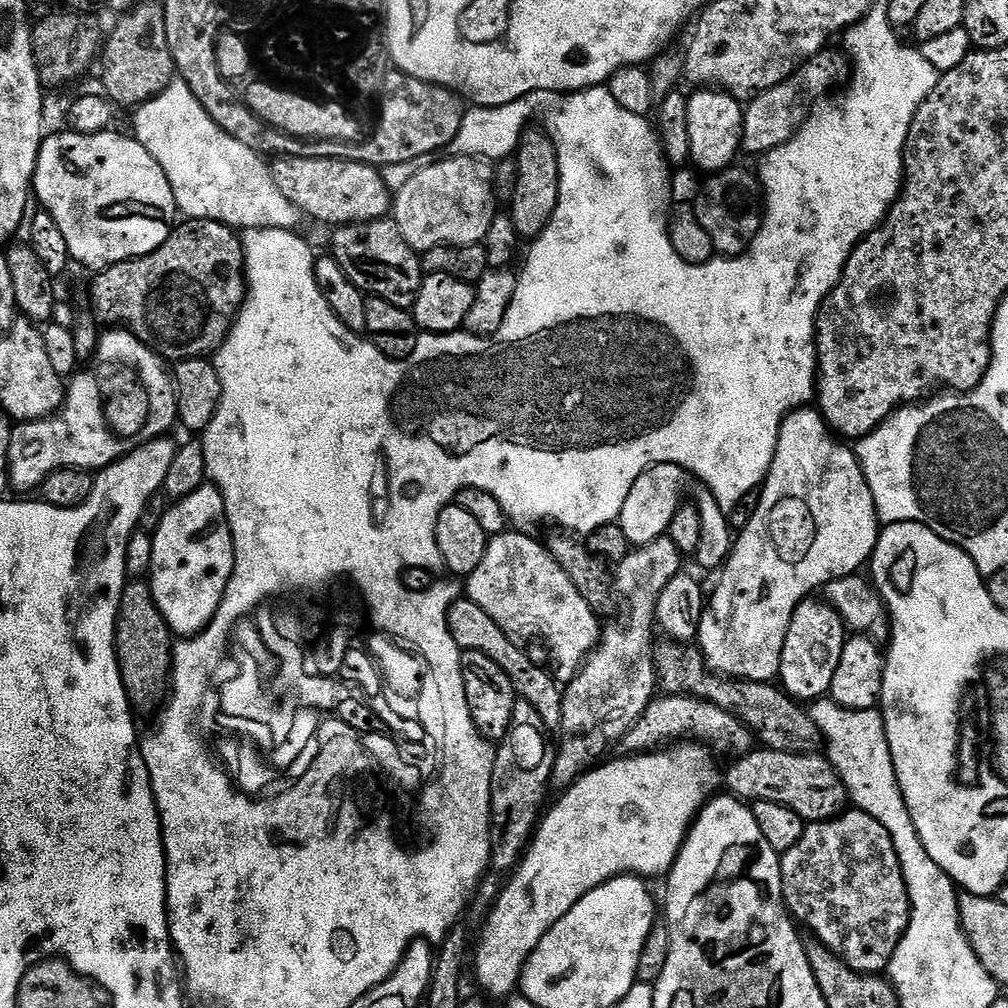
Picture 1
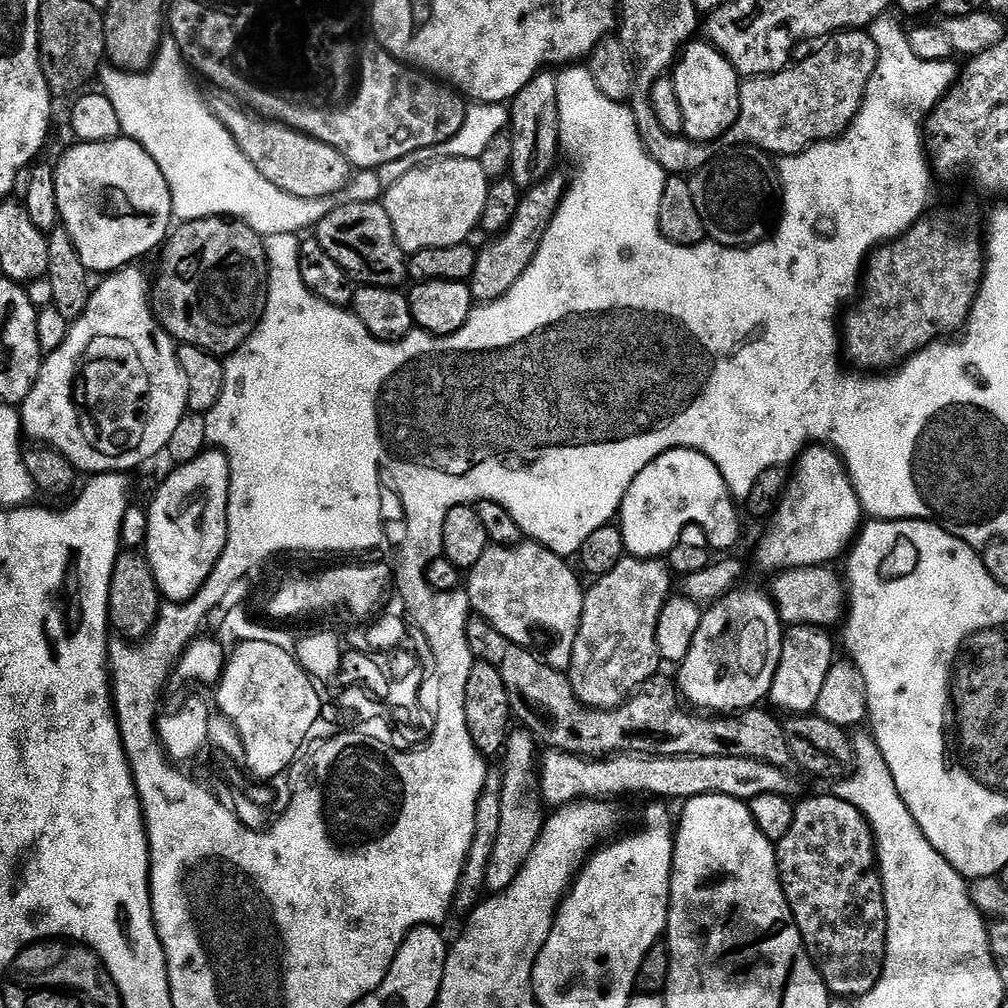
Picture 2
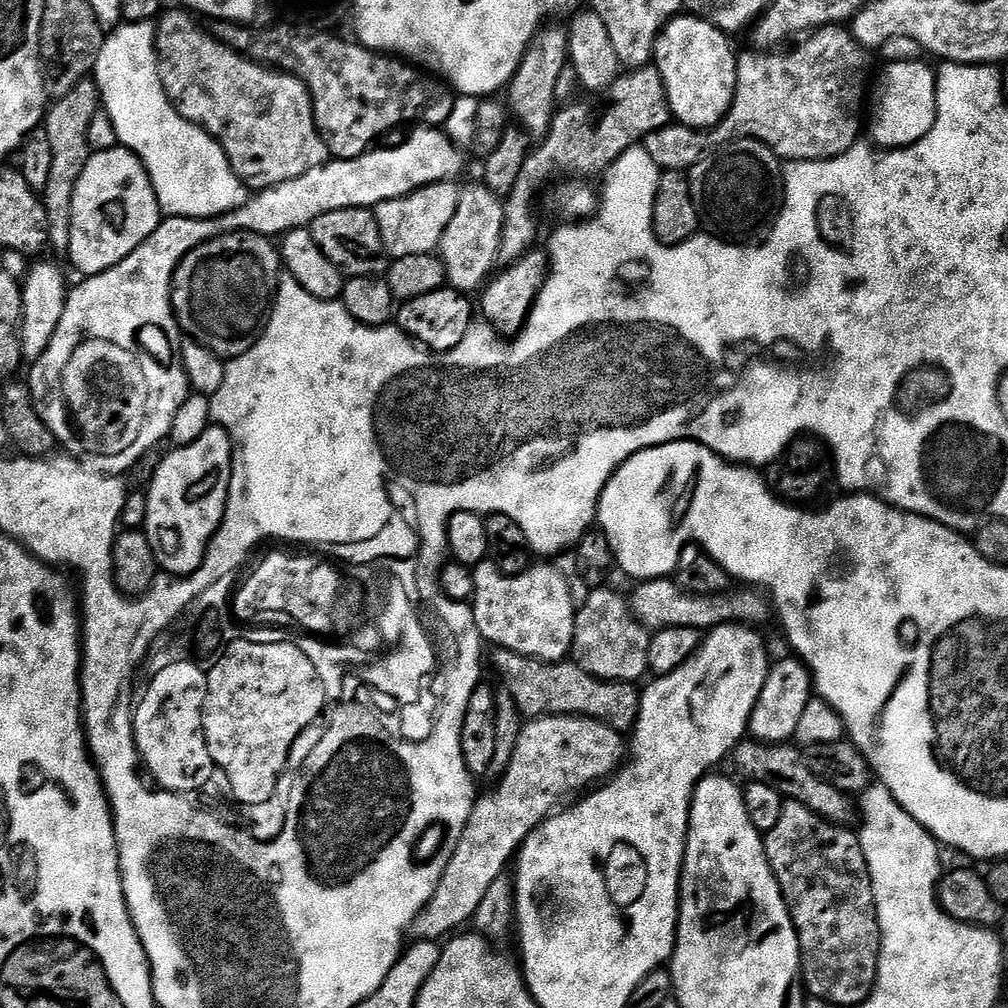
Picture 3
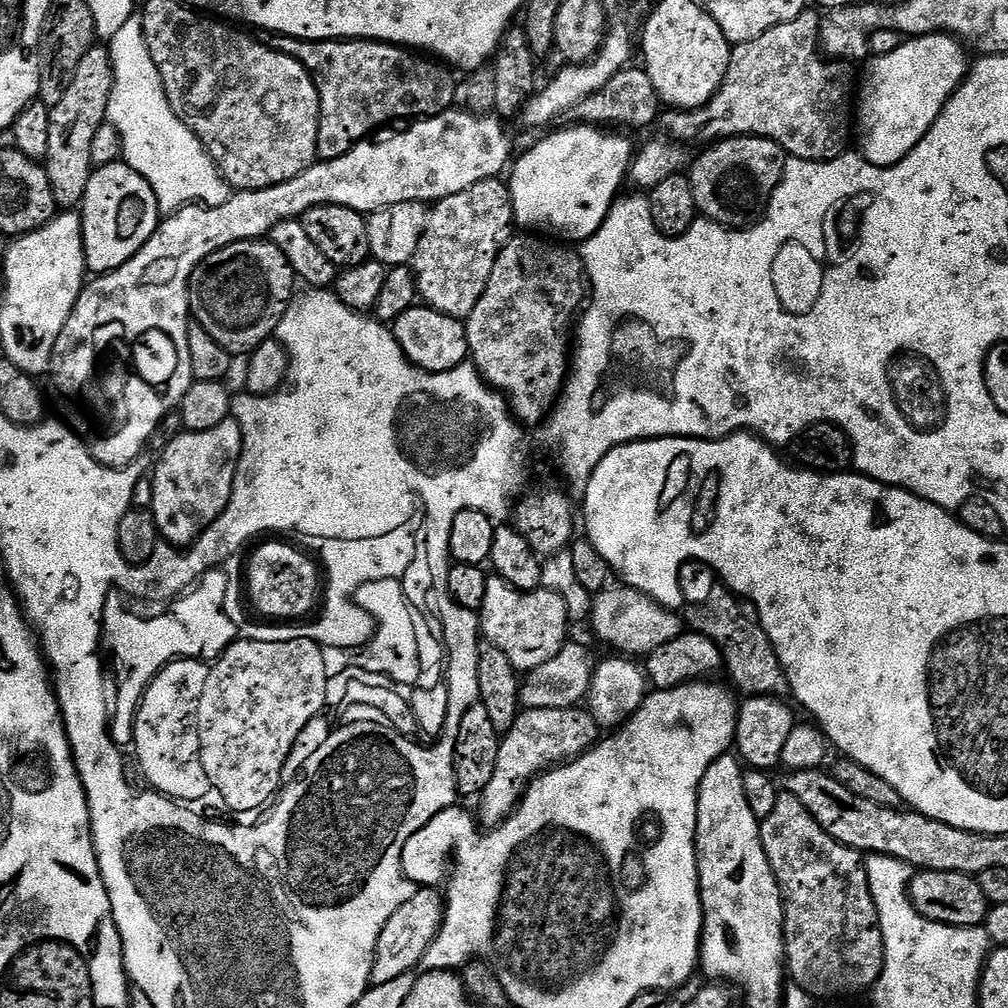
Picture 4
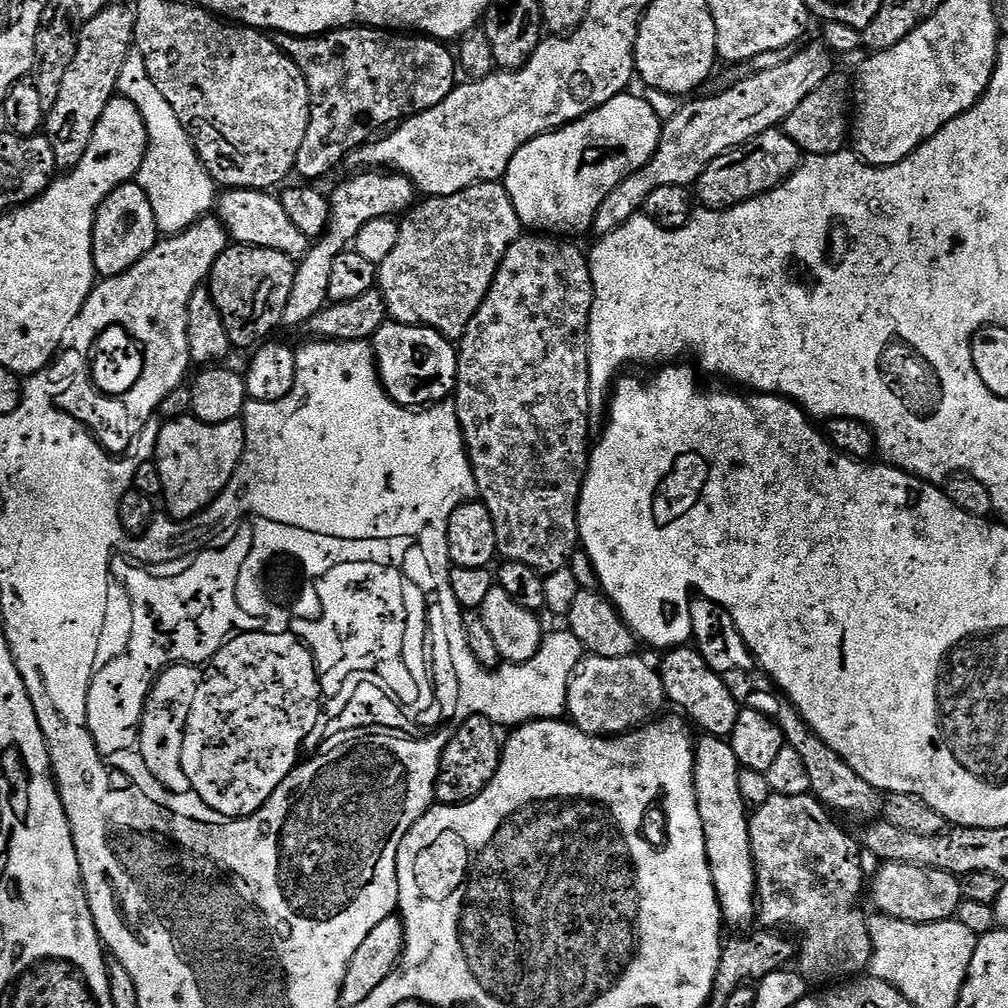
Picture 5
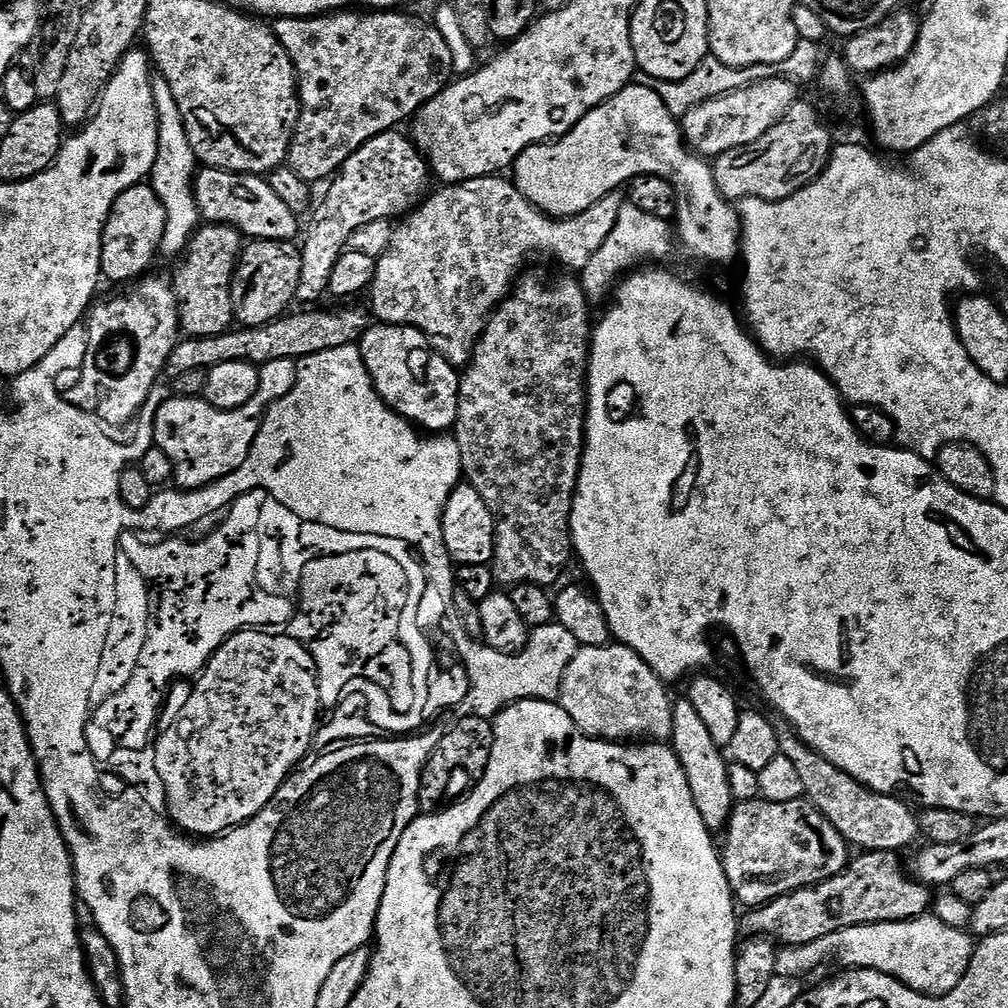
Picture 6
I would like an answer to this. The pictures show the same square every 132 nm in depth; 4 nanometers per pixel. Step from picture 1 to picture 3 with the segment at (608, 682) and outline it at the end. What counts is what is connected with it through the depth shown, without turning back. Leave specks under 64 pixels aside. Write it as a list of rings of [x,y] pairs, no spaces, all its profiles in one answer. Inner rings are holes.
[[[601,586],[592,590],[586,604],[578,608],[570,656],[579,668],[599,680],[640,682],[649,671],[649,639],[649,629],[637,620],[629,597],[619,596],[612,586]]]

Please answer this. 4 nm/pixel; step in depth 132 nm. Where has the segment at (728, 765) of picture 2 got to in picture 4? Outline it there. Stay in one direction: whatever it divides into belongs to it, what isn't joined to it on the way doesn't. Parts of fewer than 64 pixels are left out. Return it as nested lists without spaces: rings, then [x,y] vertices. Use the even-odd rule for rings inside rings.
[[[587,707],[575,708],[524,708],[514,726],[503,733],[498,750],[498,762],[486,790],[480,793],[478,820],[485,829],[491,830],[507,820],[520,804],[520,797],[528,791],[528,785],[542,772],[575,760],[583,752],[596,747],[602,729]],[[421,887],[410,898],[410,902],[402,902],[398,910],[386,922],[382,934],[378,938],[376,947],[376,964],[372,967],[372,984],[385,984],[394,982],[394,978],[402,978],[409,975],[412,968],[420,968],[428,947],[434,942],[434,938],[440,933],[440,927],[444,924],[445,905],[439,891]]]

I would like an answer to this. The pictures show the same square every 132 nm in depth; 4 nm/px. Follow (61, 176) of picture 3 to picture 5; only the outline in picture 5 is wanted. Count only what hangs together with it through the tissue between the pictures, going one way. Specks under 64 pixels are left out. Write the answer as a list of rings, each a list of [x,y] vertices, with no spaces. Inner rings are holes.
[[[113,2],[108,8],[83,21],[84,33],[79,33],[76,41],[76,50],[71,53],[68,68],[59,77],[60,89],[56,92],[56,101],[51,101],[46,112],[43,131],[48,137],[50,146],[54,146],[54,158],[57,169],[67,170],[78,166],[82,162],[82,154],[86,154],[86,146],[90,146],[90,138],[98,126],[98,118],[102,118],[102,110],[117,95],[118,74],[124,65],[124,59],[134,44],[136,34],[136,14],[131,7],[128,8],[119,2]]]

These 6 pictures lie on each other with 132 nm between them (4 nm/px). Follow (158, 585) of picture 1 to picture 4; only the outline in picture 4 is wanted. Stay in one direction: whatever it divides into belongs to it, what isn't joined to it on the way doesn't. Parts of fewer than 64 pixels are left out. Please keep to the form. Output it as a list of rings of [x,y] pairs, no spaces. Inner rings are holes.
[[[229,418],[221,422],[218,426],[214,426],[214,430],[202,430],[201,432],[189,432],[187,430],[181,431],[181,436],[176,436],[168,445],[164,448],[164,453],[160,456],[160,461],[156,464],[156,476],[151,477],[152,485],[154,486],[154,502],[150,511],[153,514],[153,518],[157,522],[157,530],[159,535],[163,537],[167,543],[173,546],[191,546],[195,544],[196,539],[202,535],[202,533],[211,526],[217,518],[224,513],[226,506],[230,502],[232,497],[232,487],[234,486],[234,478],[236,477],[236,467],[240,461],[240,455],[244,449],[244,443],[242,442],[242,430],[238,426],[238,422],[235,418]]]

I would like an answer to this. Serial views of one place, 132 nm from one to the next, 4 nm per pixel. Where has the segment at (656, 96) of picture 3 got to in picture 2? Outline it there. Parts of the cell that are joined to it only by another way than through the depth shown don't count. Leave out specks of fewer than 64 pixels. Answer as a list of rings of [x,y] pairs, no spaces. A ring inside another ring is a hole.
[[[549,174],[544,179],[533,184],[520,197],[511,222],[507,228],[495,237],[493,244],[482,247],[476,253],[476,265],[470,281],[473,301],[488,304],[491,300],[502,298],[518,282],[518,278],[530,266],[538,246],[548,229],[548,223],[554,218],[558,206],[566,191],[566,180],[557,174]]]

